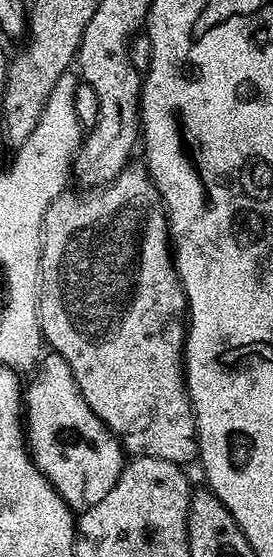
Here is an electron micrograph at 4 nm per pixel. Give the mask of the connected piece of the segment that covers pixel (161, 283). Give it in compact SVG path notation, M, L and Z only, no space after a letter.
M133 162L126 166L110 184L77 190L66 190L55 197L51 206L47 206L47 214L43 218L41 231L41 289L39 290L39 326L44 343L52 351L59 353L71 366L71 374L91 410L105 425L113 431L113 435L121 442L122 448L130 457L150 456L163 458L167 462L175 462L182 466L198 459L197 427L193 418L193 407L189 401L189 392L185 388L185 329L187 327L187 305L185 291L177 277L177 268L173 265L169 221L166 217L161 196L153 185L148 171L140 163Z

